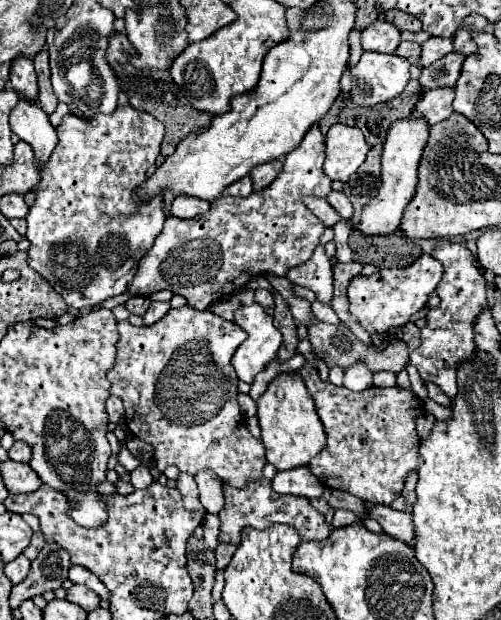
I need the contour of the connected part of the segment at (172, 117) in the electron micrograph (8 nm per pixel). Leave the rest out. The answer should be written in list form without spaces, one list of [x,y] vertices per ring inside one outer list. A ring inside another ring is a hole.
[[[114,33],[110,37],[110,47],[108,47],[108,61],[110,65],[114,65],[114,71],[118,75],[118,81],[120,81],[120,89],[128,93],[130,97],[130,105],[134,109],[140,109],[140,111],[146,111],[150,115],[154,115],[158,121],[164,123],[166,127],[166,135],[164,135],[164,141],[162,141],[162,155],[168,157],[174,153],[176,145],[190,133],[200,133],[202,129],[208,129],[210,121],[212,121],[212,115],[206,115],[206,113],[200,113],[196,111],[194,107],[188,105],[186,97],[182,97],[182,89],[178,89],[178,85],[174,85],[170,73],[146,73],[142,69],[134,69],[134,65],[130,65],[130,57],[134,55],[134,49],[128,41],[126,35],[122,33]]]

